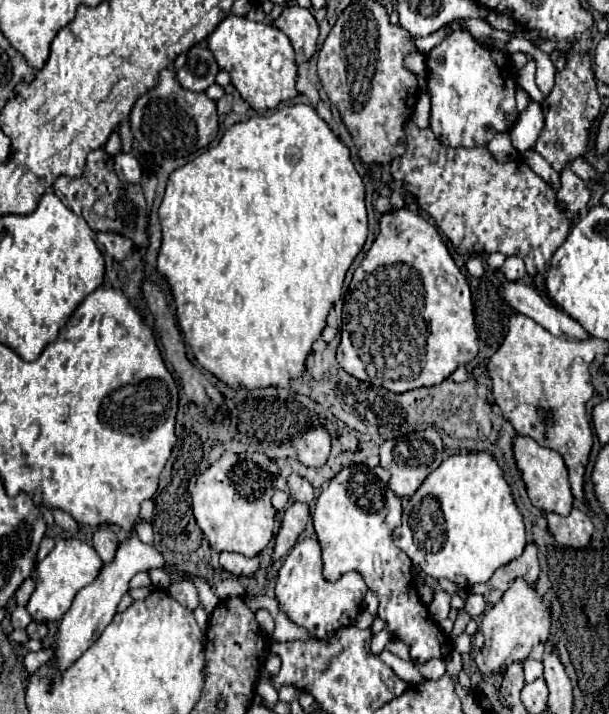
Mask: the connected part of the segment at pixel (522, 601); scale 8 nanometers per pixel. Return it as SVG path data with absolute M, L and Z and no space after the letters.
M515 581L503 599L495 603L485 615L481 623L481 631L485 635L483 647L475 655L477 669L489 677L491 673L503 673L513 661L523 661L529 657L531 649L539 643L545 643L549 637L551 619L547 607L541 603L541 597L533 587L525 585L525 581Z

